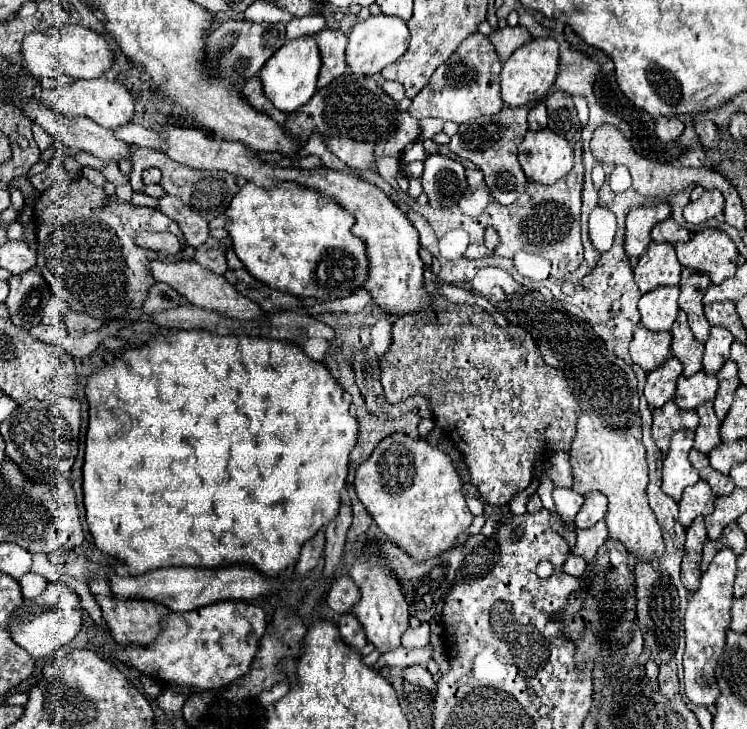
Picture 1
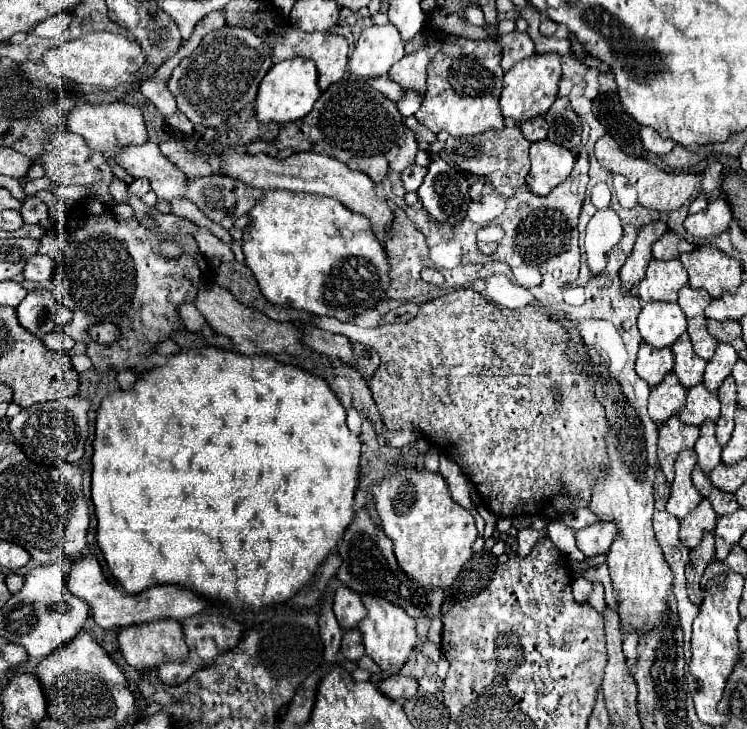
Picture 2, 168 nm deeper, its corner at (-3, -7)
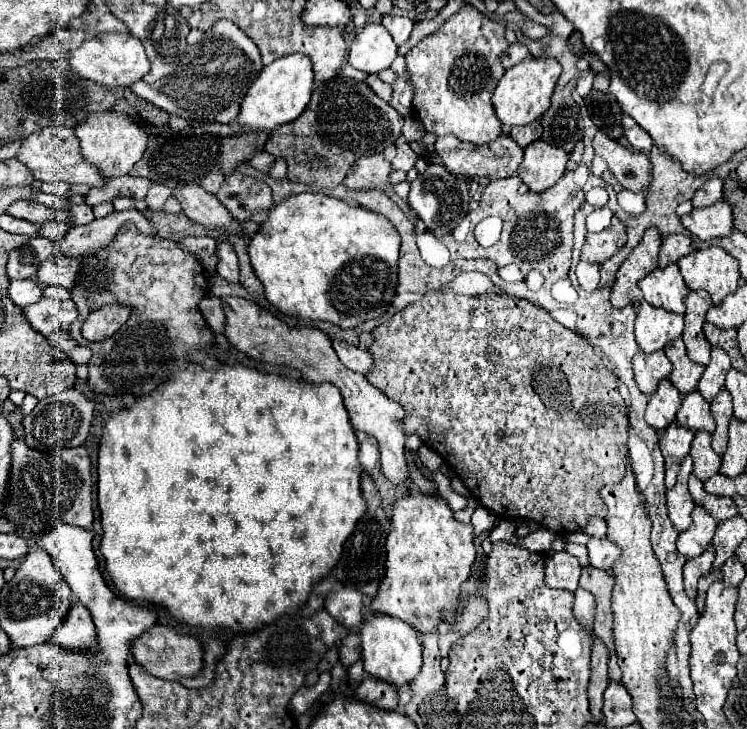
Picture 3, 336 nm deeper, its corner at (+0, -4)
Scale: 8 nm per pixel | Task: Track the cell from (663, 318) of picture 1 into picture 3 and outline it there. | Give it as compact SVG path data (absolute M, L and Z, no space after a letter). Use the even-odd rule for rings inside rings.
M642 301L636 315L636 341L644 353L664 349L664 345L682 335L684 317L652 307Z

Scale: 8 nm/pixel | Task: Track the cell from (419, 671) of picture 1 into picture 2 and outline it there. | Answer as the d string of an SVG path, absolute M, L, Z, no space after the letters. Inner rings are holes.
M389 676L379 684L381 692L391 696L395 702L405 702L405 698L411 698L411 694L417 692L417 680L413 676Z

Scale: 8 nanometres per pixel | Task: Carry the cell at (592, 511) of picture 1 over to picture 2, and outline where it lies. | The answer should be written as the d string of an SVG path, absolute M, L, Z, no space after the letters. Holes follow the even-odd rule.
M595 522L587 528L577 530L577 546L579 550L591 558L597 554L605 554L617 534L617 528L613 522Z

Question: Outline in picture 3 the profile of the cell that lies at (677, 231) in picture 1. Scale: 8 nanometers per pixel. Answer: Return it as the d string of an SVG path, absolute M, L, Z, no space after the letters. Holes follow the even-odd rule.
M668 235L662 239L660 245L660 261L658 267L666 267L670 263L678 263L682 257L686 257L692 251L692 241L686 235Z

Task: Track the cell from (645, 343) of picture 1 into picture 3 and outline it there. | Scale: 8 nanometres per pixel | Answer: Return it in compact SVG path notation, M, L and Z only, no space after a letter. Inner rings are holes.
M664 351L656 353L638 353L634 357L634 373L636 373L636 385L644 395L652 395L662 379L666 379L672 371L670 359L664 355Z

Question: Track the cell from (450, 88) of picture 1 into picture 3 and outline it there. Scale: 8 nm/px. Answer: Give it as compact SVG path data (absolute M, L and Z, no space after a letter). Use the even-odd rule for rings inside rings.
M464 5L458 13L454 13L450 19L444 21L444 25L424 37L410 53L406 53L406 71L408 79L414 85L414 99L412 109L422 121L424 129L436 137L440 135L456 135L458 139L474 145L488 145L500 135L500 119L496 117L492 109L492 91L496 89L498 81L504 75L502 57L508 49L508 41L504 39L504 25L488 19L482 15L476 7Z

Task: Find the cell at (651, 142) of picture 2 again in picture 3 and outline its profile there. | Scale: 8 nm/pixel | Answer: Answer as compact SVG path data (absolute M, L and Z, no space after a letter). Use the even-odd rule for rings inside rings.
M622 115L622 129L624 129L624 135L626 135L628 143L630 143L634 149L650 151L650 147L652 147L652 139L650 139L650 135L648 135L638 123L634 123L632 117Z

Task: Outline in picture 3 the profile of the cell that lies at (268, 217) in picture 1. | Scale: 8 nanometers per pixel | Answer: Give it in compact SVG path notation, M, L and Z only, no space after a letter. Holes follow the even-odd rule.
M300 193L270 209L268 221L262 223L260 231L250 239L248 255L256 277L264 285L266 299L278 311L302 321L328 321L340 329L354 329L364 321L378 319L392 307L398 285L398 249L398 231L386 217L362 207L350 207L334 197Z

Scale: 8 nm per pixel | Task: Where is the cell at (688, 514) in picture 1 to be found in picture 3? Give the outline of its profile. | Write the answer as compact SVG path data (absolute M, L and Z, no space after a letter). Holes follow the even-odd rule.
M700 505L694 507L692 511L692 527L688 527L686 531L682 531L678 535L678 553L682 553L686 559L694 559L698 557L710 543L716 531L716 521L706 513L706 509L702 509Z

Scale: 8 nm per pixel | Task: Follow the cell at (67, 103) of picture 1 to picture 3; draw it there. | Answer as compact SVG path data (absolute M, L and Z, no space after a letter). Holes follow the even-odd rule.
M104 111L104 113L92 113L86 123L78 125L76 137L80 139L82 155L90 165L94 165L106 179L122 177L128 175L134 163L138 163L146 151L146 133L140 125L136 125L128 115L120 115L114 111Z

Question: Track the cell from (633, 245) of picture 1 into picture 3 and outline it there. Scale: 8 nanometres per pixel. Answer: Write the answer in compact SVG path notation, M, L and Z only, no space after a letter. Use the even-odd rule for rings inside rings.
M646 229L640 245L620 265L612 293L610 293L610 301L614 307L638 305L644 299L642 291L638 287L638 281L658 267L660 241L662 241L662 237L656 229Z

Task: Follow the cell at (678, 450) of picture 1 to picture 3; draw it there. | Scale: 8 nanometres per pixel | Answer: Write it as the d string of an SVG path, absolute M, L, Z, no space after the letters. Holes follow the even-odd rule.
M686 457L680 465L680 473L678 473L678 481L676 485L666 491L666 499L668 499L668 517L672 521L672 525L678 531L686 531L690 527L690 513L694 509L694 501L688 493L688 477L692 473L692 457Z

